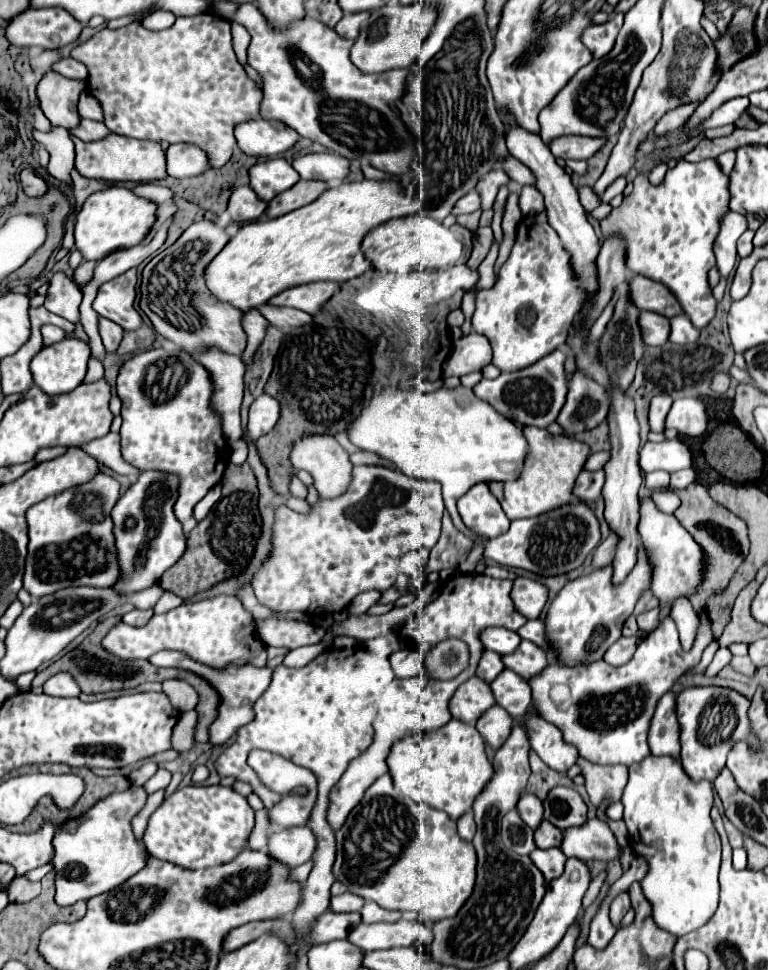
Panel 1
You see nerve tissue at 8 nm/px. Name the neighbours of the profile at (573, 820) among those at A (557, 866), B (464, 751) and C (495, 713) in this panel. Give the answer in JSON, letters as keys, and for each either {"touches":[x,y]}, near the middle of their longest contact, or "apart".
{"A":"apart","B":"apart","C":"apart"}

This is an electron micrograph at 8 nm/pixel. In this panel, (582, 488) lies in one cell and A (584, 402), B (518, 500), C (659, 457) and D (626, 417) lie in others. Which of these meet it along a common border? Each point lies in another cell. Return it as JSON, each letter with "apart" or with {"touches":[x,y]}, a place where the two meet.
{"A":"apart","B":{"touches":[573,486]},"C":"apart","D":{"touches":[603,483]}}

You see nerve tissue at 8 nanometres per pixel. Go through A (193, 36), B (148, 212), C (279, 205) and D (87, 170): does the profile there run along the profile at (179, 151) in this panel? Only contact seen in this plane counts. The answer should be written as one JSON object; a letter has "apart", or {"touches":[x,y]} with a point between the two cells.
{"A":{"touches":[197,146]},"B":"apart","C":"apart","D":{"touches":[166,165]}}

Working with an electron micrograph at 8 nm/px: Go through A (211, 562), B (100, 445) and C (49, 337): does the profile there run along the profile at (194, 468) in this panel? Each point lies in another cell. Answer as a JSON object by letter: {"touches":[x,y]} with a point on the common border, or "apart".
{"A":{"touches":[224,472]},"B":{"touches":[123,456]},"C":"apart"}

